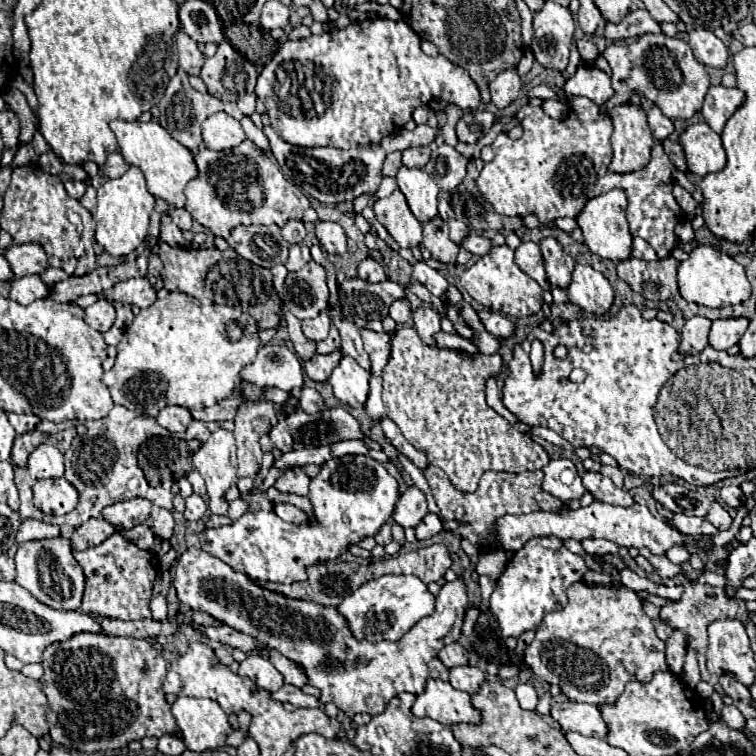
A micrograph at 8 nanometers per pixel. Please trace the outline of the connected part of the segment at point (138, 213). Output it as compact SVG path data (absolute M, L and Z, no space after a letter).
M129 167L123 177L109 179L97 189L97 211L93 215L97 223L95 239L111 255L121 257L135 251L147 237L149 215L155 207L155 197L145 187L145 177L139 167Z

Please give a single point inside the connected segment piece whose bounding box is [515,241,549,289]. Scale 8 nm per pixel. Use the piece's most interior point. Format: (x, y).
(528, 255)

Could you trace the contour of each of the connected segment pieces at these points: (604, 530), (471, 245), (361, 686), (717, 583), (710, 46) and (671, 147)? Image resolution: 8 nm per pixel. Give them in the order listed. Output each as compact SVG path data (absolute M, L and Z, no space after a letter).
M593 501L589 507L581 507L577 511L565 509L561 513L545 513L545 511L537 511L537 513L529 513L529 515L521 515L521 517L513 517L513 515L505 515L501 519L497 519L497 537L501 539L501 545L505 551L519 551L519 547L523 547L531 537L547 537L547 535L555 535L559 539L587 539L587 537L601 537L601 539L609 539L621 547L647 547L651 553L655 555L665 555L671 547L679 545L679 547L687 547L693 545L697 549L703 549L705 553L711 553L713 541L709 535L683 535L677 527L671 527L669 521L655 517L645 505L633 503L631 507L615 507L609 503L599 503Z
M469 233L469 237L461 243L461 247L471 251L473 255L483 257L483 255L487 255L493 249L493 243L491 243L491 239L487 239L487 237L479 235L479 233Z
M189 547L179 563L177 563L177 571L175 571L175 579L173 585L177 589L177 597L181 601L181 605L187 605L191 609L199 609L205 611L209 615L213 615L215 619L219 619L221 623L247 633L255 639L259 639L267 649L277 649L281 655L285 655L287 659L299 663L309 679L309 685L321 689L321 703L335 703L341 711L345 711L349 717L353 717L355 713L369 713L369 715L377 715L385 709L387 701L403 691L419 695L425 689L425 681L429 679L429 669L427 663L439 653L441 647L455 643L461 637L461 625L463 625L463 617L467 611L467 593L465 593L465 585L461 579L453 581L453 583L445 583L445 587L441 587L437 601L435 601L435 613L421 619L413 629L409 629L399 641L379 641L379 643L369 643L369 641L357 641L351 631L345 625L345 619L337 613L335 607L323 607L311 601L301 601L301 599L289 599L283 597L279 593L267 591L263 587L259 587L257 583L253 583L245 573L239 573L235 569L231 569L227 563L223 563L221 559Z
M703 571L703 573L695 579L695 583L707 583L707 585L725 589L725 587L727 587L727 577L725 577L725 575L719 575L719 573L713 573L713 571Z
M693 29L689 33L689 45L693 49L693 55L703 65L711 65L711 67L717 67L717 69L723 69L727 65L729 51L723 45L723 41L713 35L713 31Z
M665 139L663 141L663 147L669 155L669 159L675 163L675 167L683 173L687 173L687 161L685 161L685 153L683 153L683 147L679 143L673 143L671 139Z

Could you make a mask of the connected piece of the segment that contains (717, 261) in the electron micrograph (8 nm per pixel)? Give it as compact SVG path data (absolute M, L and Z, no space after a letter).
M699 245L695 247L685 261L679 263L677 269L679 279L679 293L685 301L705 305L705 307L725 307L725 305L737 305L751 295L751 285L747 281L745 269L731 259L729 255L717 251L711 245Z

